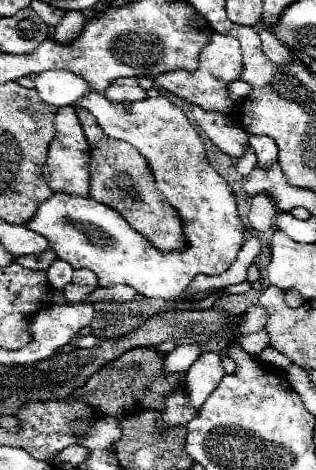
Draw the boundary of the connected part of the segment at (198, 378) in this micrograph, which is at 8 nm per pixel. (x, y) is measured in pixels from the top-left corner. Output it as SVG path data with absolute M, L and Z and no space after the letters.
M204 352L204 356L200 356L186 372L185 388L188 388L194 408L200 408L206 402L206 398L212 394L212 390L220 384L224 376L220 360L222 360L220 354Z

